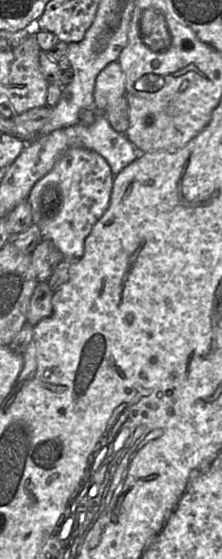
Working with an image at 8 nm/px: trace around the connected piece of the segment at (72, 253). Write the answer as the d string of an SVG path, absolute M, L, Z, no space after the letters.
M75 147L68 149L55 163L52 170L47 173L44 177L42 177L40 180L38 180L34 186L32 187L31 191L29 192L29 195L27 197L27 201L31 207L31 213L32 213L32 221L33 224L35 224L39 230L42 239L51 241L62 253L63 257L67 260L78 260L83 255L84 252L84 244L87 236L89 235L93 225L97 222L97 220L103 215L103 213L106 211L109 200L110 200L110 193L112 189L113 184L113 174L111 172L111 169L106 162L106 160L100 156L95 151L81 148L81 147Z

